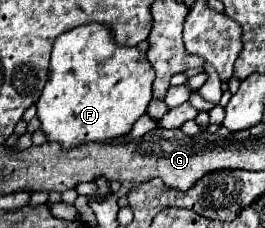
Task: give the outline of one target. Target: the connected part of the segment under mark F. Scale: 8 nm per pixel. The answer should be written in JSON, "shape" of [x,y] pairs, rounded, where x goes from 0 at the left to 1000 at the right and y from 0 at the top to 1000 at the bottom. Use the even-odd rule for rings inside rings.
{"shape":[[[385,110],[279,118],[234,145],[196,215],[181,355],[136,452],[151,575],[242,654],[460,601],[551,496],[574,364],[581,303],[513,206],[438,197],[423,145]]]}

